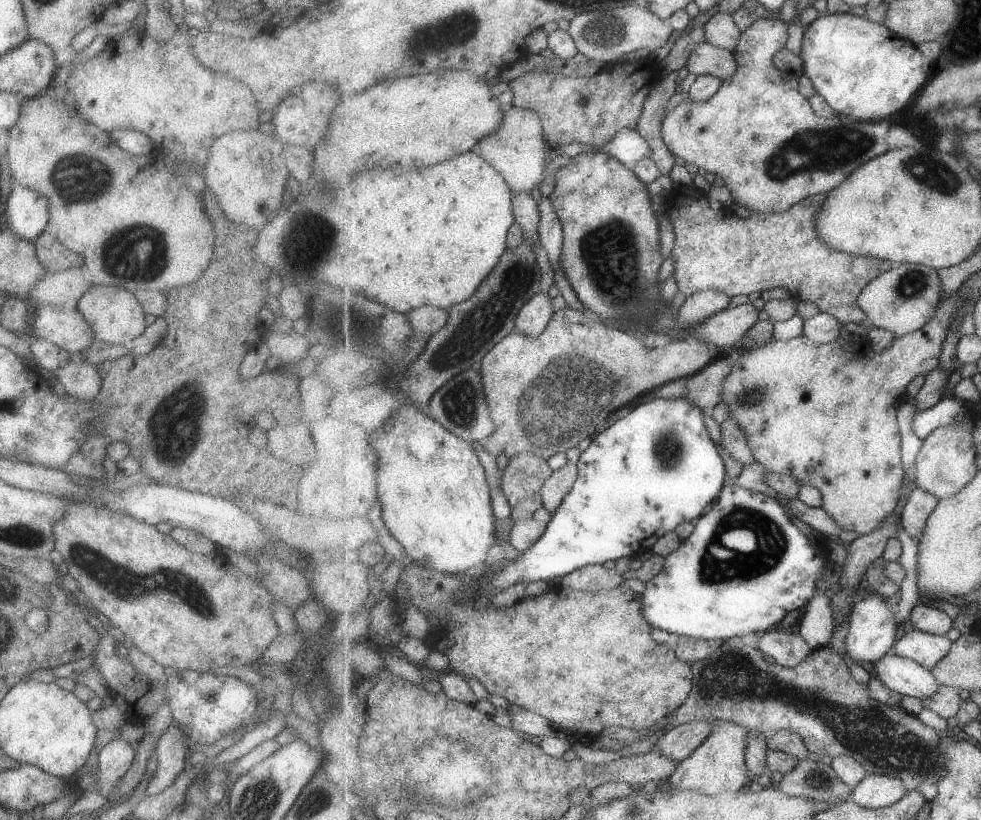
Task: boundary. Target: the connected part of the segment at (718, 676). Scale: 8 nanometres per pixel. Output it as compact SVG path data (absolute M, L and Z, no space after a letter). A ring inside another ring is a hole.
M732 637L709 657L693 664L692 680L694 690L690 698L678 708L678 714L667 727L728 720L750 731L762 731L768 737L786 729L801 734L811 752L834 759L842 755L853 756L872 774L896 777L898 772L908 770L908 774L918 776L918 788L922 783L939 783L947 775L947 754L941 749L945 734L908 714L902 707L896 708L875 699L869 685L854 678L848 662L833 646L816 649L797 667L785 667L768 662L760 648L749 646L743 637Z

